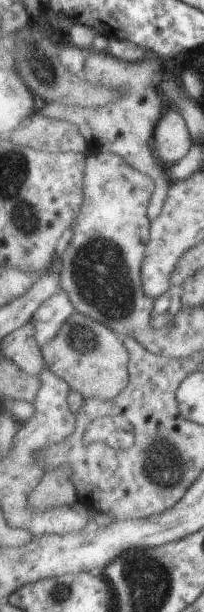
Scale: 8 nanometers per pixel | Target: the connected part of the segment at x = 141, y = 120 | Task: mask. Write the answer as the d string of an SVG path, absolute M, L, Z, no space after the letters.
M89 49L87 54L87 61L85 62L84 69L83 69L83 75L86 77L87 80L93 83L105 85L106 83L111 86L121 86L121 90L124 93L124 96L118 101L114 103L109 103L104 106L97 106L97 107L91 107L91 108L84 108L80 106L67 106L60 102L48 102L46 103L46 106L41 110L41 112L49 118L53 119L64 119L72 124L75 124L79 129L80 133L83 135L85 141L87 142L87 147L91 148L94 153L97 152L117 152L118 154L124 154L125 160L130 163L132 166L134 166L137 170L140 170L143 173L149 174L155 181L156 181L156 191L153 195L153 201L151 205L148 207L148 216L150 217L151 221L155 219L156 217L159 217L162 214L163 204L165 203L165 200L167 199L170 187L173 185L174 182L169 181L167 179L167 173L165 173L166 169L168 168L165 163L161 162L157 158L157 153L155 153L155 145L154 145L154 135L156 132L156 127L158 126L158 123L163 119L163 116L165 113L167 113L167 101L163 101L163 93L161 93L161 83L163 83L163 67L161 67L161 63L157 61L157 59L149 59L151 56L145 56L145 59L143 61L138 62L131 62L126 61L123 59L119 59L119 57L115 57L115 55L111 55L111 53L108 53L106 51L95 51L94 49Z

